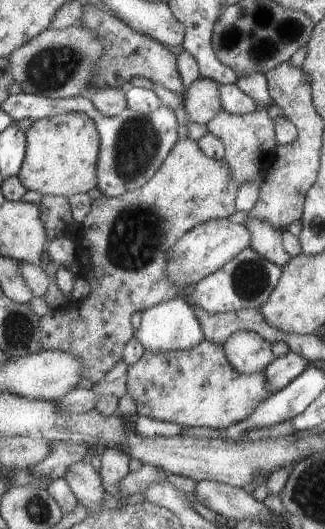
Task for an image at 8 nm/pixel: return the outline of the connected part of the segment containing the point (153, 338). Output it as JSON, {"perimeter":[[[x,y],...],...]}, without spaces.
{"perimeter":[[[185,297],[157,304],[141,313],[142,318],[140,322],[135,323],[134,337],[142,343],[146,351],[191,349],[205,339],[203,326],[199,323],[194,309],[186,302]]]}

